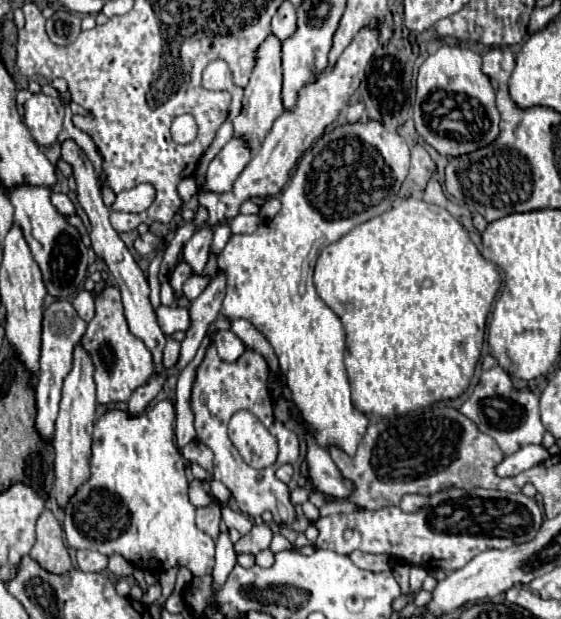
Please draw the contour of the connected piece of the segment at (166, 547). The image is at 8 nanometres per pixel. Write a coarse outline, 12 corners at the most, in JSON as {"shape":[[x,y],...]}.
{"shape":[[175,408],[109,409],[65,505],[73,549],[213,571]]}

